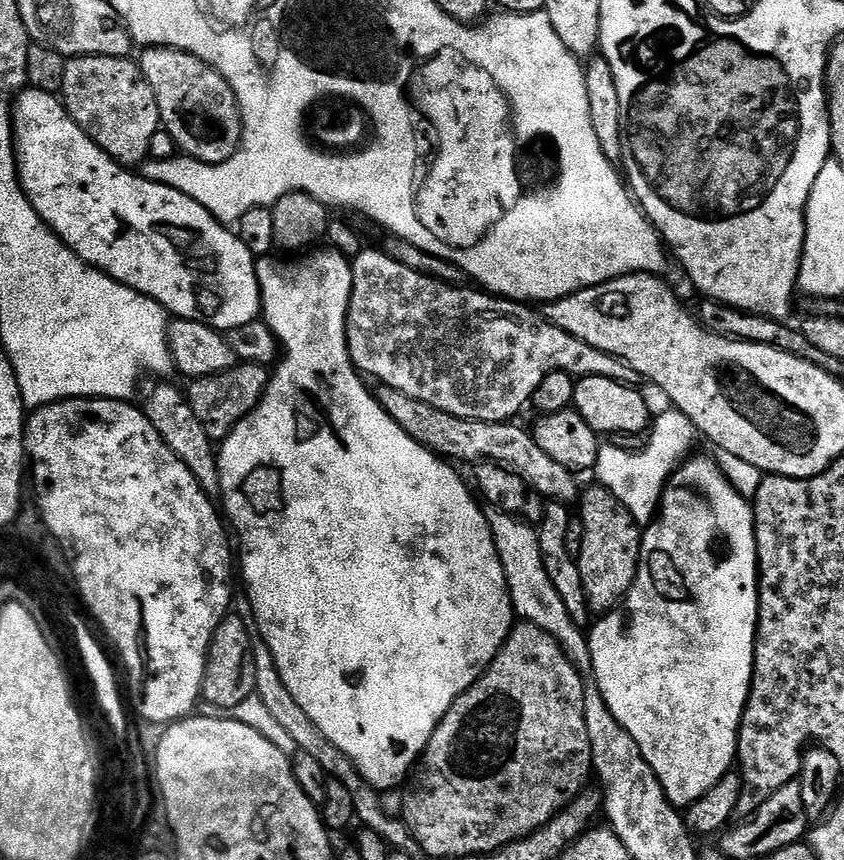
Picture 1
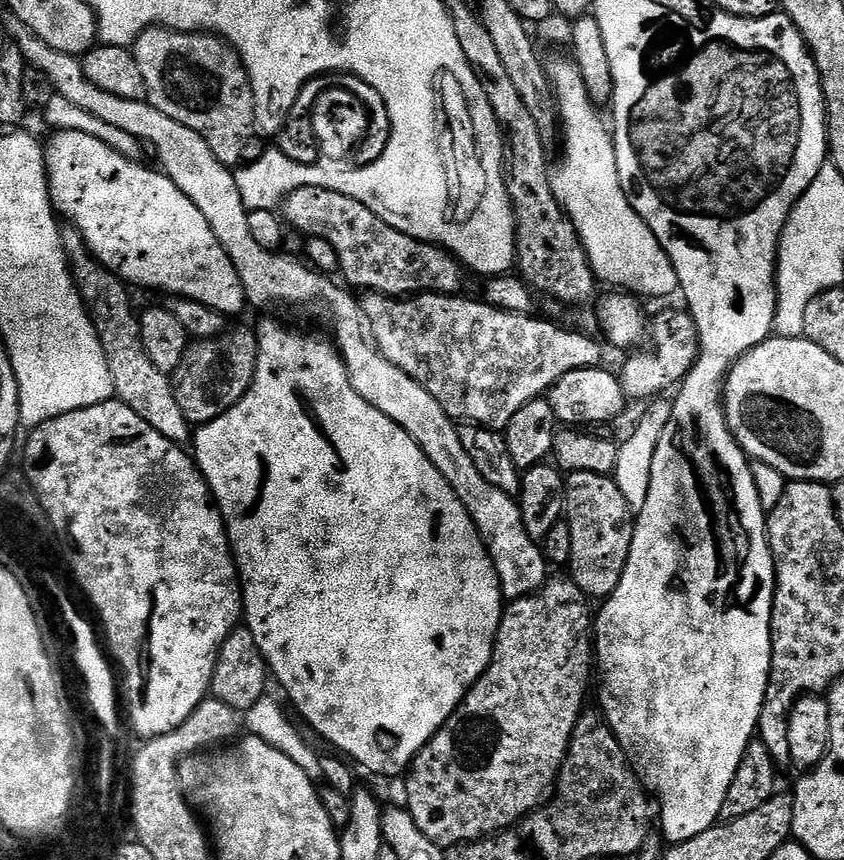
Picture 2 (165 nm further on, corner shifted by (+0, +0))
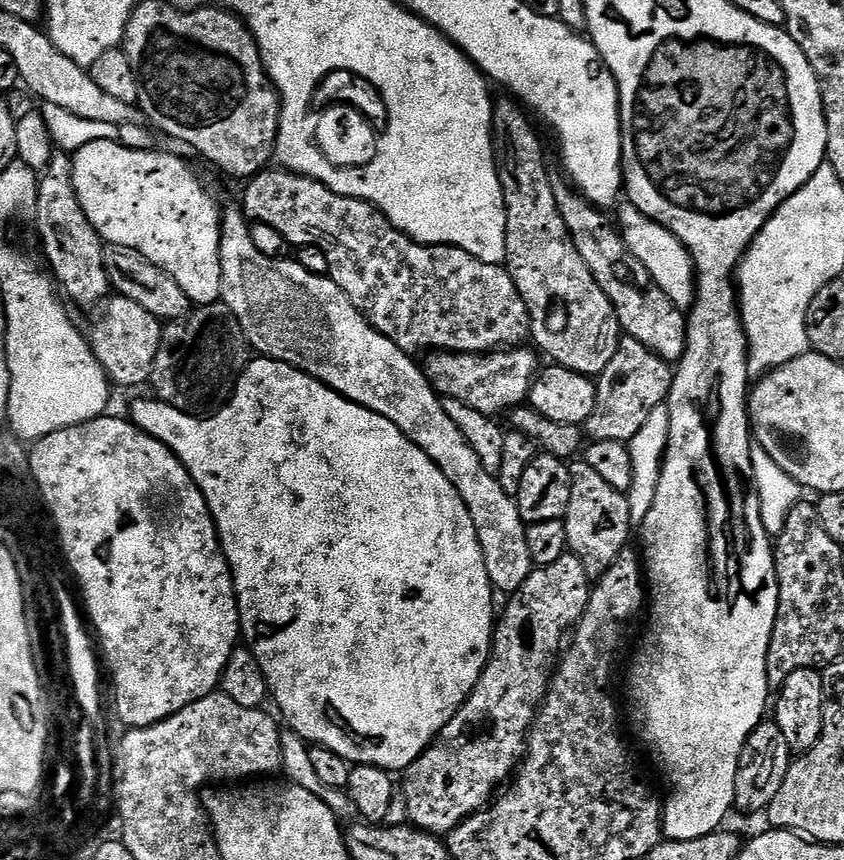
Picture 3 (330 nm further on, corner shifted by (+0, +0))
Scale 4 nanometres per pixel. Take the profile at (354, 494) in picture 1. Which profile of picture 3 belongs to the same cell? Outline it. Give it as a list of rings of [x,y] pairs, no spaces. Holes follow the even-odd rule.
[[[249,359],[232,392],[232,399],[215,414],[203,418],[188,416],[161,400],[149,398],[133,402],[130,419],[146,434],[166,445],[182,461],[202,490],[216,523],[216,533],[220,536],[220,549],[232,571],[236,601],[240,603],[243,639],[250,645],[254,658],[258,658],[258,666],[262,666],[266,674],[268,691],[280,707],[282,720],[284,715],[283,723],[307,740],[309,745],[334,750],[334,754],[353,766],[372,764],[375,768],[386,768],[392,774],[407,770],[428,749],[446,722],[450,722],[450,718],[454,718],[456,711],[468,701],[468,695],[474,690],[492,655],[494,589],[486,574],[486,562],[474,530],[474,518],[470,518],[470,510],[466,502],[462,502],[462,494],[454,490],[454,482],[450,482],[450,478],[446,478],[436,463],[417,444],[410,442],[410,438],[406,438],[394,422],[340,396],[302,369],[277,360]]]

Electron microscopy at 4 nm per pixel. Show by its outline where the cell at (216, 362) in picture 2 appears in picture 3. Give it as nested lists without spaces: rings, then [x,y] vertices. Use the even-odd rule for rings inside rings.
[[[222,302],[205,304],[197,307],[187,319],[174,320],[164,324],[162,342],[158,346],[158,358],[154,358],[154,370],[150,388],[153,388],[155,399],[163,404],[174,406],[188,416],[201,418],[215,414],[232,399],[232,392],[248,366],[250,349],[244,337],[242,326],[236,315]]]

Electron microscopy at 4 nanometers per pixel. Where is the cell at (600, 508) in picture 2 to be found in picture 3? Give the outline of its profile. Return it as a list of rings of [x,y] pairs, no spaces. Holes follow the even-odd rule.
[[[583,462],[568,464],[572,479],[570,506],[563,521],[566,526],[568,552],[582,562],[589,578],[599,578],[614,566],[614,562],[629,547],[628,535],[633,535],[634,525],[630,518],[630,506],[625,493],[614,490],[590,465]]]

